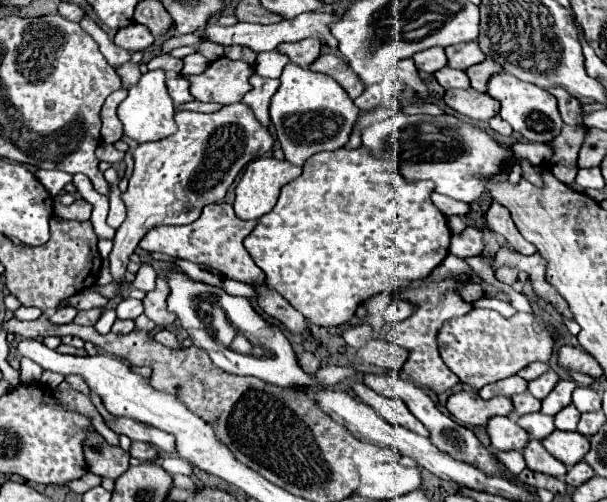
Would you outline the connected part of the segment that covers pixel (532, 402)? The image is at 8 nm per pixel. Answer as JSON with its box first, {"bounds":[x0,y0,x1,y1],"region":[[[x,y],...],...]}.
{"bounds":[512,392,542,418],"region":[[[524,392],[524,394],[518,394],[518,396],[512,396],[512,402],[514,402],[514,418],[520,416],[520,414],[530,414],[530,412],[538,412],[542,402],[538,398],[534,398],[532,394]]]}

